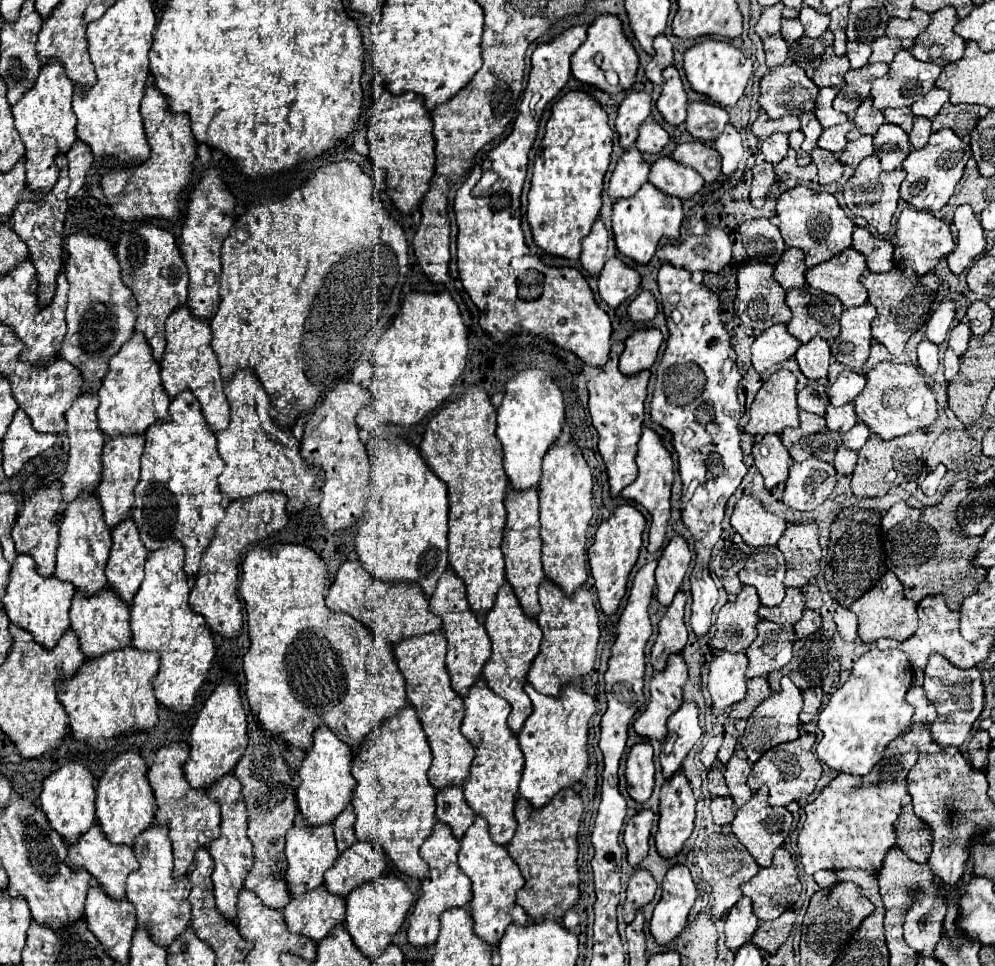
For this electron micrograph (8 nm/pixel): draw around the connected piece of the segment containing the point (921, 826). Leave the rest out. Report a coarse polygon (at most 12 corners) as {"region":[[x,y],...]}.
{"region":[[905,804],[895,822],[897,842],[909,860],[927,862],[931,828]]}

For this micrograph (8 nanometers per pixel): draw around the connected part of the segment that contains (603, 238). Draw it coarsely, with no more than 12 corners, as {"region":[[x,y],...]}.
{"region":[[597,220],[583,240],[581,264],[599,276],[605,264],[607,230]]}

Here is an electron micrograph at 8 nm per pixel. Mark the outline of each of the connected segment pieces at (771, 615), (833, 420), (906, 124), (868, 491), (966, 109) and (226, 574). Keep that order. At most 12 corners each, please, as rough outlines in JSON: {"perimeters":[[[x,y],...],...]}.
{"perimeters":[[[787,588],[779,606],[759,606],[759,618],[795,624],[805,610],[799,588]],[[853,404],[829,406],[825,420],[833,432],[847,432],[857,422]],[[887,108],[883,116],[887,122],[909,132],[913,114],[909,108]],[[925,432],[871,434],[851,476],[853,494],[881,498],[923,470]],[[947,102],[931,130],[951,128],[959,138],[979,122],[979,106]],[[287,498],[229,502],[201,558],[193,612],[223,638],[243,628],[247,546],[287,524]]]}

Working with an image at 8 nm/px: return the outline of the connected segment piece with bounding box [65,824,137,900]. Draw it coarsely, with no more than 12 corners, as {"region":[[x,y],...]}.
{"region":[[99,824],[69,846],[65,862],[125,896],[125,880],[137,870],[129,846],[111,844]]}

